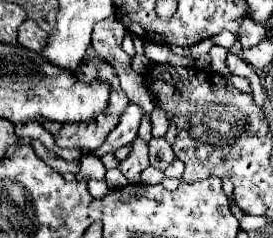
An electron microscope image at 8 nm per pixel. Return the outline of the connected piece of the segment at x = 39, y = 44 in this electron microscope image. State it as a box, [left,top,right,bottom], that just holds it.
[17,19,47,51]

